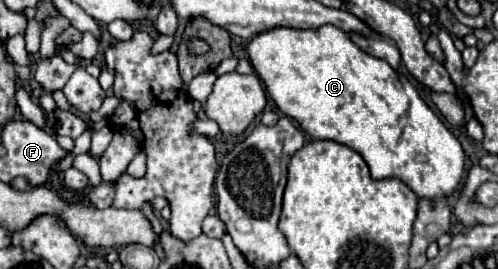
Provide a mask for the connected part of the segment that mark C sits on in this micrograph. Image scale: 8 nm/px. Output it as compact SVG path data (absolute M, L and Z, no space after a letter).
M323 25L317 29L277 27L253 37L247 45L247 53L275 105L295 119L313 139L329 139L351 147L361 153L373 179L399 179L419 199L429 199L433 203L439 197L455 193L465 169L465 153L457 137L429 109L403 73L395 71L387 61L361 51L345 31L335 25Z

